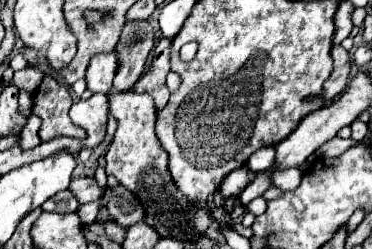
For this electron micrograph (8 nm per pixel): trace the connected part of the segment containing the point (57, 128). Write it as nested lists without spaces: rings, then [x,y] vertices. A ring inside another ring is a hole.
[[[44,76],[42,84],[32,96],[34,96],[32,112],[42,118],[42,128],[40,128],[42,142],[48,142],[58,136],[70,136],[80,140],[86,138],[84,128],[72,124],[68,116],[72,98],[68,88],[64,88],[58,80],[54,80],[52,76]]]

